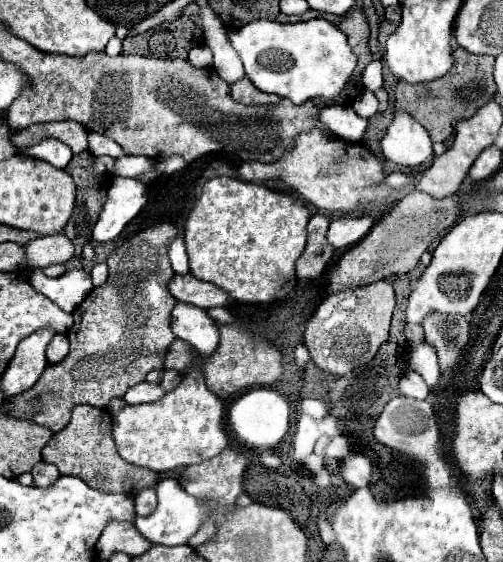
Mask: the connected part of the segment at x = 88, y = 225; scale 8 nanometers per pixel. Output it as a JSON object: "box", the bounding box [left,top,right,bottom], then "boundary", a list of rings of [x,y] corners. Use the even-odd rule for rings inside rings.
{"box":[64,151,110,245],"boundary":[[[88,151],[74,154],[65,170],[76,183],[76,205],[68,225],[64,227],[64,235],[74,245],[84,245],[90,239],[92,227],[104,207],[110,175],[96,175],[94,157]]]}

